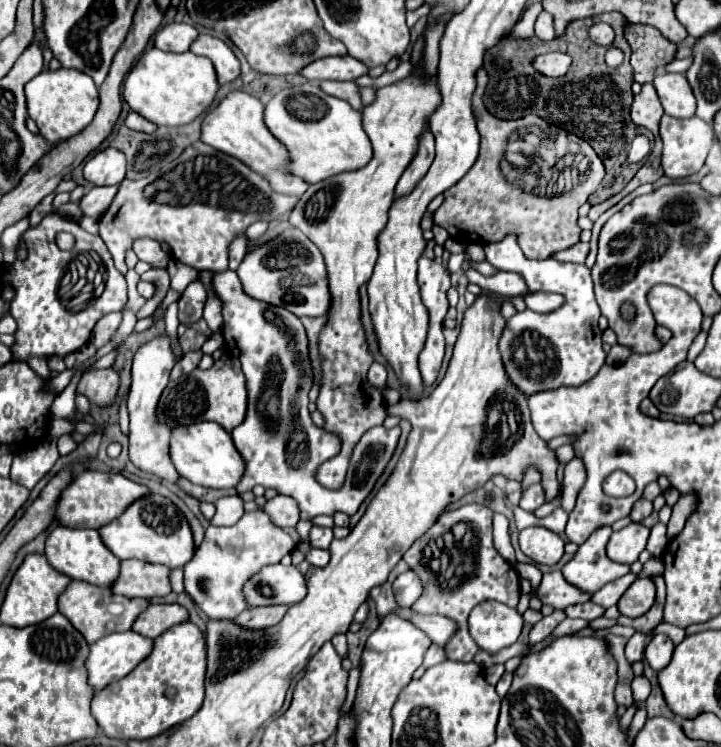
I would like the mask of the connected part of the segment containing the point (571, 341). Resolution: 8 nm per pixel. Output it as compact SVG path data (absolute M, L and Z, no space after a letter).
M505 236L505 240L497 244L483 244L483 248L487 254L487 262L491 262L497 270L521 274L529 286L529 292L543 290L565 296L565 290L571 290L571 298L567 298L567 302L555 312L537 314L533 310L523 310L507 320L507 328L503 332L499 348L511 382L521 392L531 396L539 390L579 386L591 380L607 358L607 354L601 348L601 330L597 326L601 312L593 294L591 269L585 264L529 260L521 252L515 236Z

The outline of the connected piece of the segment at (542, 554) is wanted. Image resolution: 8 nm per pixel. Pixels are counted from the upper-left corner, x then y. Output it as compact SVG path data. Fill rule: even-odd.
M531 526L519 532L519 546L521 550L537 564L553 566L563 556L563 538L547 528Z

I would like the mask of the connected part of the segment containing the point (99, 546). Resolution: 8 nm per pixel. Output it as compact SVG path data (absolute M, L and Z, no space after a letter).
M57 526L45 542L45 556L55 570L71 576L73 580L83 580L95 586L109 588L119 574L119 558L103 544L103 540L99 540L99 530L71 530L67 526Z

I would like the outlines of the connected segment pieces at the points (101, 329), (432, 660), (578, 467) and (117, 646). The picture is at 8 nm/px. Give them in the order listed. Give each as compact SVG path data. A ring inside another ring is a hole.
M121 312L105 314L105 316L95 324L95 330L93 330L93 338L91 338L91 342L93 342L97 348L105 346L105 344L113 338L113 334L117 332L121 320L123 320L123 314L121 314Z
M431 644L431 648L429 648L427 654L425 654L423 668L431 668L433 664L441 664L441 662L445 662L445 660L447 660L447 652L445 652L441 646Z
M574 457L564 470L562 508L570 513L576 504L577 495L586 481L583 461Z
M135 630L107 634L91 644L87 658L89 684L103 690L107 684L125 678L153 650L153 640L139 636Z

